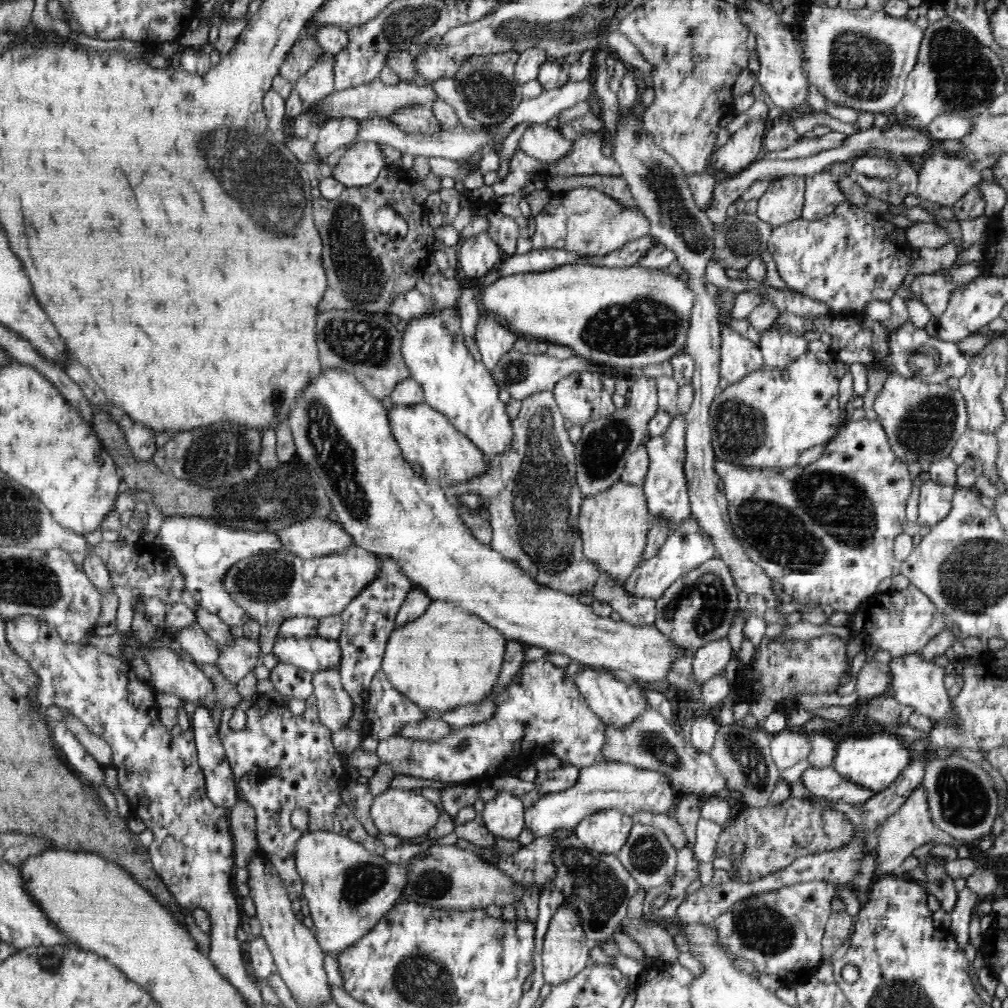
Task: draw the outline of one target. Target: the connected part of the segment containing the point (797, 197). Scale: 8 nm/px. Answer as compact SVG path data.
M787 175L774 182L758 200L756 217L772 228L802 219L805 182L802 175Z

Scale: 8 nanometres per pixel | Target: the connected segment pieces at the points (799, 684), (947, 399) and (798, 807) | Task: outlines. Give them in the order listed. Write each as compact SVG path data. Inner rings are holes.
M821 635L819 638L812 638L811 640L775 640L766 636L758 648L755 648L754 654L750 662L740 662L738 666L739 680L732 682L732 688L737 689L740 699L738 702L747 702L752 704L763 697L768 697L774 702L775 710L780 710L787 716L791 709L796 709L798 706L799 695L824 695L825 693L836 693L841 684L841 679L844 675L852 678L851 665L847 663L846 642L840 640L836 635ZM756 684L762 684L762 690L757 691Z
M898 373L888 374L881 391L877 394L872 405L878 418L876 421L884 427L887 433L888 445L895 455L907 465L918 462L923 472L929 470L932 462L951 456L952 447L956 441L966 432L968 425L968 413L966 401L960 395L960 391L952 390L947 383L925 383L900 376Z
M790 797L777 805L766 802L764 806L741 807L736 820L719 834L716 854L718 857L729 857L731 846L742 842L745 850L737 864L740 873L738 881L748 883L790 866L797 858L846 848L854 833L854 823L847 814L810 805L806 798Z

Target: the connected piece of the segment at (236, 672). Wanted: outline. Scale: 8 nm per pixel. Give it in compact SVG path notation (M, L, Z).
M245 636L235 639L232 648L224 648L221 652L217 667L234 684L246 678L248 673L262 662L264 656L260 638L249 640Z

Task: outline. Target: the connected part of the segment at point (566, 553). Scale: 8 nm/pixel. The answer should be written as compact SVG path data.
M553 392L532 393L521 403L518 417L512 422L511 447L487 459L488 472L472 484L455 484L452 492L478 494L488 503L485 517L492 527L489 546L504 558L516 563L538 584L572 596L592 596L607 602L630 625L655 625L655 602L630 597L621 583L605 574L583 553L579 512L583 494L577 483L574 443L568 439L565 419Z

